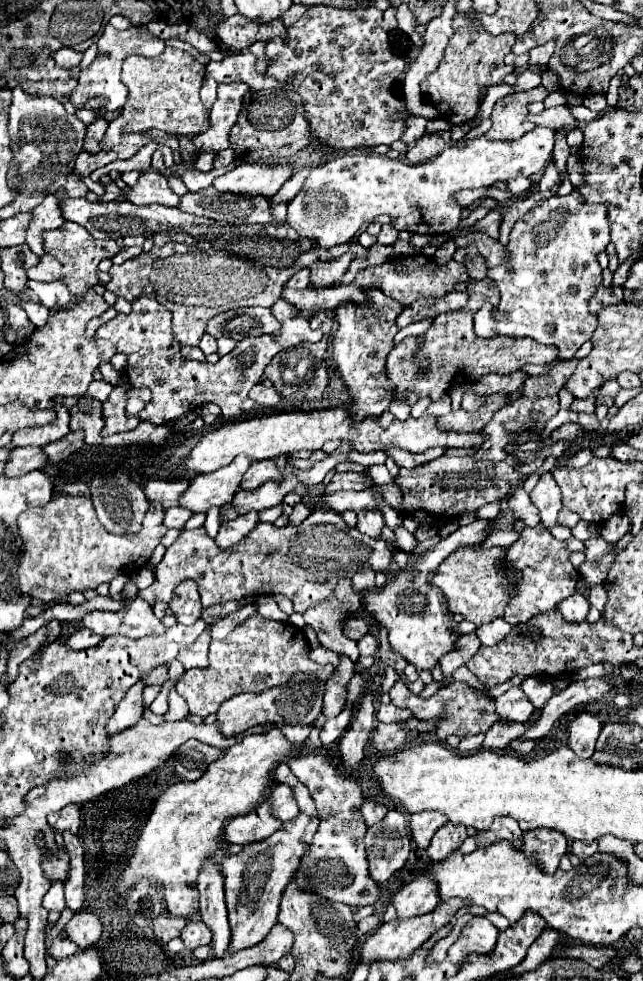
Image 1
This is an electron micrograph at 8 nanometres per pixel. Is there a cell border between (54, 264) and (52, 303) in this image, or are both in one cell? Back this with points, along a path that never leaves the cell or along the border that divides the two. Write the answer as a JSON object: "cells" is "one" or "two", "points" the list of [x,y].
{"cells":"two","points":[[28,280],[40,282],[61,281],[61,283],[64,283],[66,285],[66,288],[72,293],[74,299]]}

